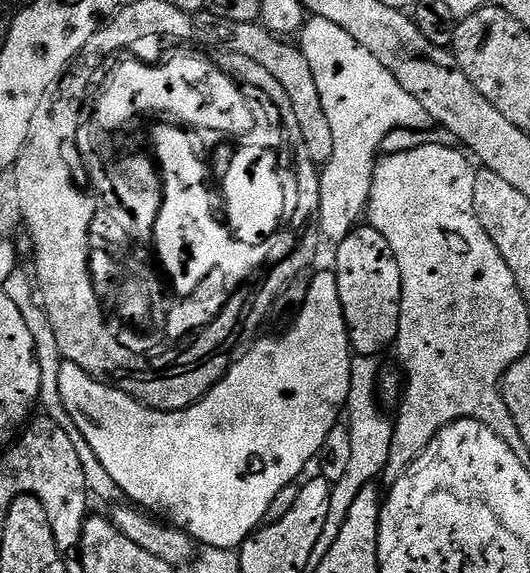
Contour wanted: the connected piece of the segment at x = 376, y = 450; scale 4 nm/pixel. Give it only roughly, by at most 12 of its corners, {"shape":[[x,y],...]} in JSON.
{"shape":[[376,358],[352,359],[350,462],[318,531],[330,548],[360,489],[386,470],[393,419],[380,411]]}

